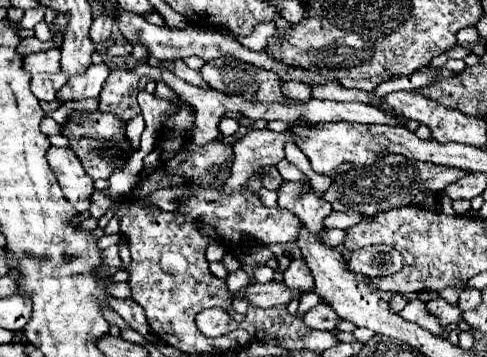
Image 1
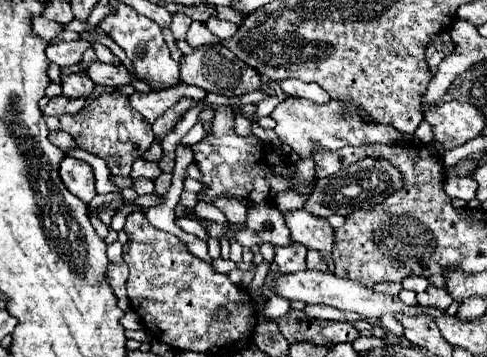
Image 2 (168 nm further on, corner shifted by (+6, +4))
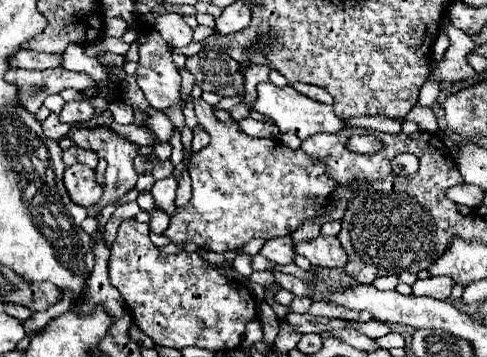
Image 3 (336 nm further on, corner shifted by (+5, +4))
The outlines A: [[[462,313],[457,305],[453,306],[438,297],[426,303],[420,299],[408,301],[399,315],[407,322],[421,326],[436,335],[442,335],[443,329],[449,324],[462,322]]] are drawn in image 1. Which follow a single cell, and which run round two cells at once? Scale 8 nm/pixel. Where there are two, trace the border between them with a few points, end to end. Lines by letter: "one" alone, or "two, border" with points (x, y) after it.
A: two, border (425, 303), (425, 308), (436, 318), (442, 329)

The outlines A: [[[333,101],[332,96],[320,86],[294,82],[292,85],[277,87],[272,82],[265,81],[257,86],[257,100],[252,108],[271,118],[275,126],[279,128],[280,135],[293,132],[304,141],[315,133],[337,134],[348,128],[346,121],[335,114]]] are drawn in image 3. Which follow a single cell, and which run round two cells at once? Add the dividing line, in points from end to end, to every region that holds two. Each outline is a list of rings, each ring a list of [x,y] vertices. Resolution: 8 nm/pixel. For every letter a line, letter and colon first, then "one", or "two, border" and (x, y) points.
A: two, border (291, 86), (306, 97), (331, 104)

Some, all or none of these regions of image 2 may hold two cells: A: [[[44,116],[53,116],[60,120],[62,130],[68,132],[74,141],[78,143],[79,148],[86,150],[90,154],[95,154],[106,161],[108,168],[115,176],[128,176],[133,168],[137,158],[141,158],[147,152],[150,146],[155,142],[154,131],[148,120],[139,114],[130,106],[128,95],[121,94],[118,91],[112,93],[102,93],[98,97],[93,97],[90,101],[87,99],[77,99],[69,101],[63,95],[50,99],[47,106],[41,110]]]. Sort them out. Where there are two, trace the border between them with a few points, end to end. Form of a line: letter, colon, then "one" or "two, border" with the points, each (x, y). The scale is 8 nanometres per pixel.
A: two, border (89, 101), (75, 113), (63, 114), (59, 119)

